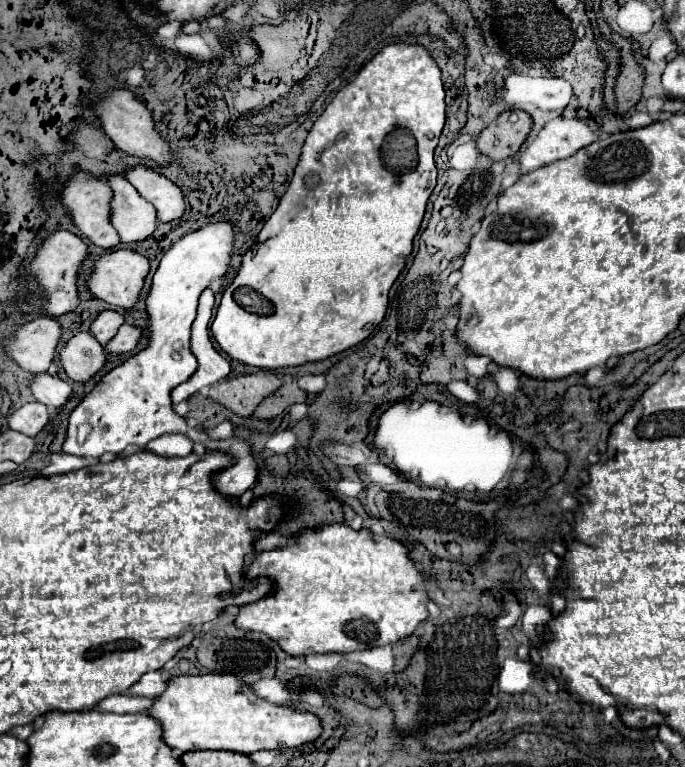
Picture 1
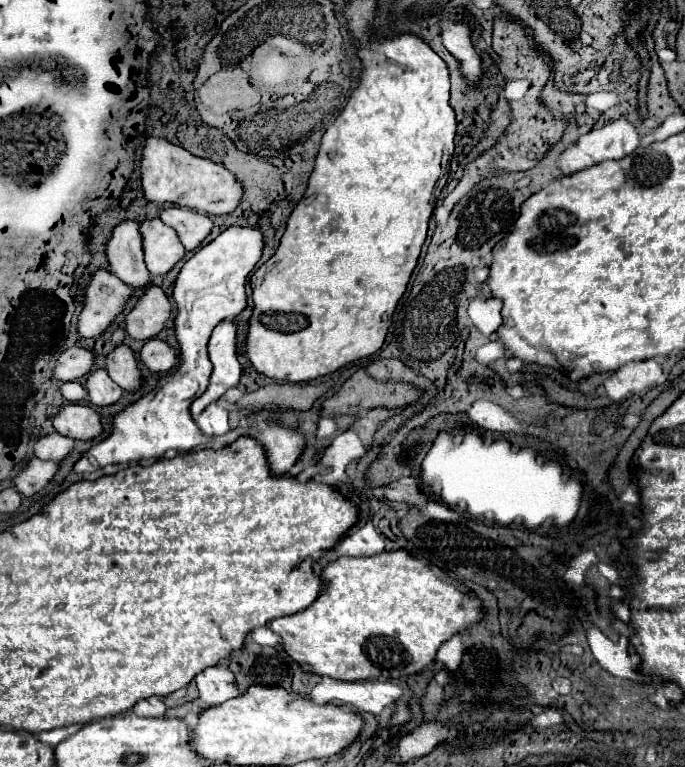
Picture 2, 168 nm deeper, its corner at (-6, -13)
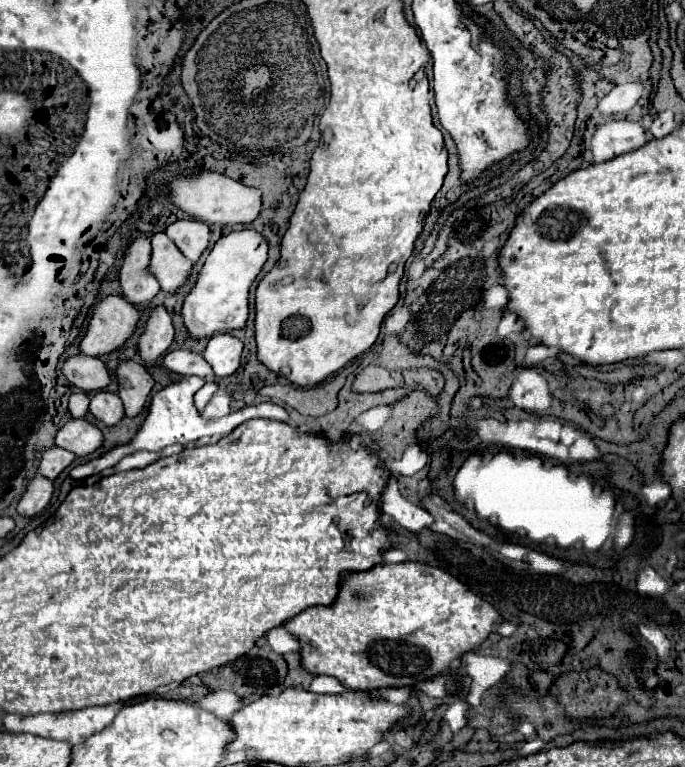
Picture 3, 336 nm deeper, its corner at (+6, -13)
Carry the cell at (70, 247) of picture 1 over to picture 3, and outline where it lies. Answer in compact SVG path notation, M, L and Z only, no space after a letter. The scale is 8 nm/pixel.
M108 295L94 305L80 351L90 357L114 353L126 345L140 321L138 309L120 295Z

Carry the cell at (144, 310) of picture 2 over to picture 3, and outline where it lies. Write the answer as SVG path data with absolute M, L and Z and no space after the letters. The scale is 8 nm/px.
M156 307L140 335L140 357L148 367L160 367L160 359L166 355L174 341L174 325L164 307Z

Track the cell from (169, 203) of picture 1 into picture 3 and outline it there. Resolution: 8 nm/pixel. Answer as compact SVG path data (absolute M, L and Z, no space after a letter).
M192 219L176 221L166 229L166 235L194 263L210 245L210 227L202 221L192 221Z

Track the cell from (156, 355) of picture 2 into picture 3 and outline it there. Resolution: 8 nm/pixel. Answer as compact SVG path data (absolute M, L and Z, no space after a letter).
M178 349L178 351L170 351L162 357L162 367L180 373L180 375L198 375L202 379L212 379L212 367L206 363L206 359L202 357L202 353L194 353L194 351L186 351L186 349Z

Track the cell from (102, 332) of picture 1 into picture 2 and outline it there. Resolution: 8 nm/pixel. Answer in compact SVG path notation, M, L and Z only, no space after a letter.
M118 345L106 355L106 371L114 383L126 391L136 391L140 385L140 371L136 357L126 345Z

